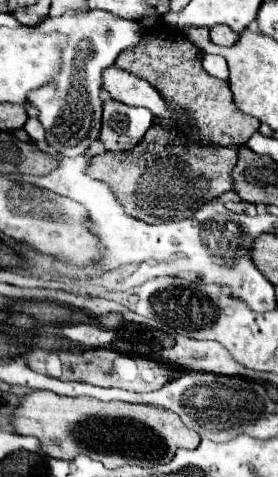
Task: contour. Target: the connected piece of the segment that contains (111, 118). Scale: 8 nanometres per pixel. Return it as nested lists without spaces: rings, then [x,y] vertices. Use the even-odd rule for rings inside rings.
[[[115,99],[103,101],[103,127],[99,141],[107,151],[129,151],[153,125],[153,113],[145,107],[131,107]]]

